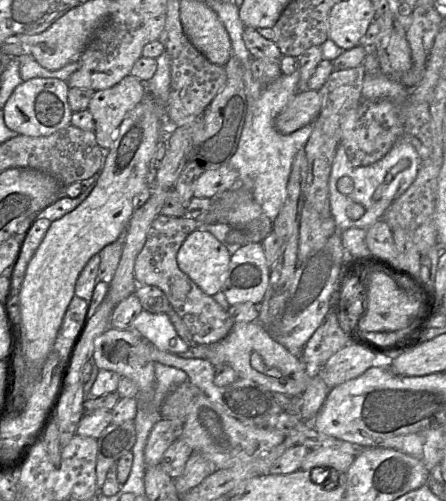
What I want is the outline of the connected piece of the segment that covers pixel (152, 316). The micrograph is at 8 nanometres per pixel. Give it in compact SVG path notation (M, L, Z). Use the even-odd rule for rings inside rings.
M142 310L133 321L132 329L161 351L178 355L190 349L178 335L167 313Z

